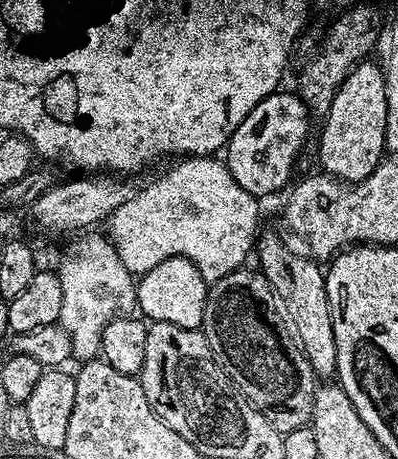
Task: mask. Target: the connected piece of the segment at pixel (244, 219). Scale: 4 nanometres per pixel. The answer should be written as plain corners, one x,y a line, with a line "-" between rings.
211,155
191,156
179,161
182,162
144,189
139,188
132,198
114,210
105,220
105,232
114,249
118,251
124,267
134,276
147,274
166,259
182,257
196,263
206,283
211,285
247,262
245,259
249,251
251,254
260,231
260,203
256,197
236,183
225,160

